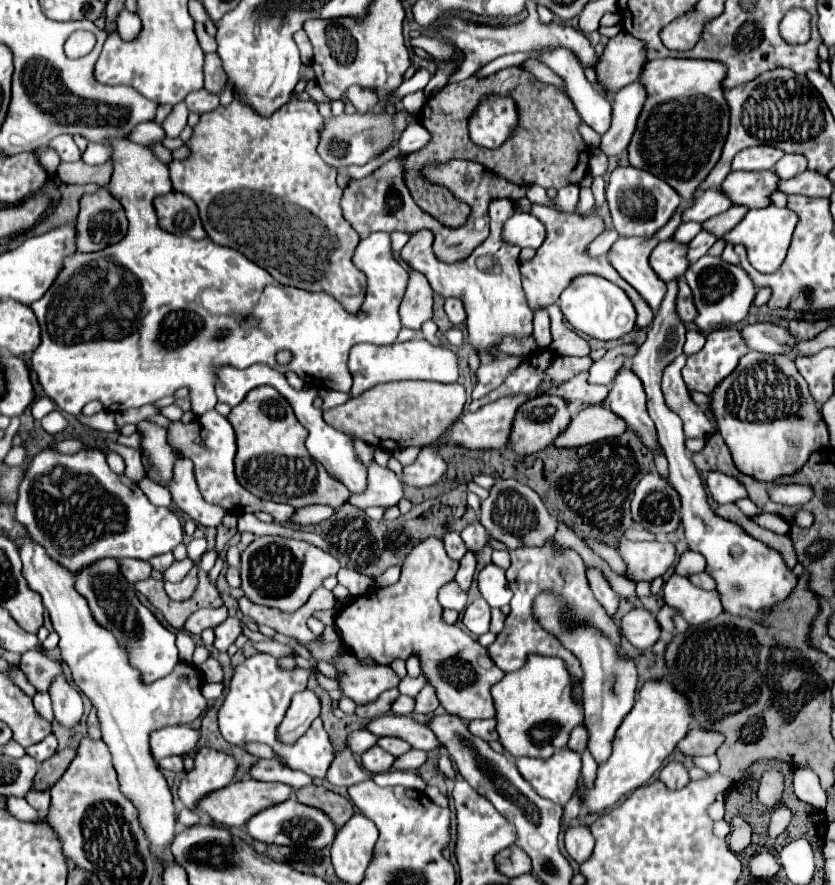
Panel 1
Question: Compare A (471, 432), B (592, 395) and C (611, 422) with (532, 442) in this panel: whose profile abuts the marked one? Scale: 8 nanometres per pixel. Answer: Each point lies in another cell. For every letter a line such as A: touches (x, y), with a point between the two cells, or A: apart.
A: touches (518, 410)
B: touches (558, 395)
C: touches (562, 431)

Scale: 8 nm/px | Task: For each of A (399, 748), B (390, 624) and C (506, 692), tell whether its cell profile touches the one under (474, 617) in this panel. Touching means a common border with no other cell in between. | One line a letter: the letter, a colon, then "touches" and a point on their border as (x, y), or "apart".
A: apart
B: touches (469, 633)
C: apart

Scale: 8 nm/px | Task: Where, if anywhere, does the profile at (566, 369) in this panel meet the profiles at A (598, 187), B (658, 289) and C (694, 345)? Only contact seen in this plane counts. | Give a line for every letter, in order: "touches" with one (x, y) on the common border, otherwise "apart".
A: apart
B: apart
C: apart

